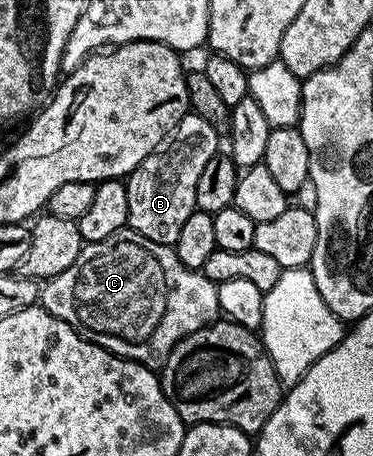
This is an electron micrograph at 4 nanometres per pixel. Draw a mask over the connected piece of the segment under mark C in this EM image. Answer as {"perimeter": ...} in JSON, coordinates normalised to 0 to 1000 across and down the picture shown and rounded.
{"perimeter":[[[343,500],[311,504],[306,513],[263,531],[228,531],[217,542],[212,561],[201,561],[201,579],[190,579],[190,588],[180,588],[180,596],[158,596],[158,605],[129,612],[107,629],[105,662],[126,684],[137,684],[137,693],[147,693],[158,702],[190,711],[196,726],[214,732],[233,748],[249,750],[257,759],[271,759],[282,768],[295,768],[295,772],[314,776],[322,785],[349,785],[351,792],[375,794],[378,800],[402,807],[440,803],[448,781],[469,763],[469,754],[480,754],[480,746],[512,737],[512,728],[534,728],[534,719],[558,715],[587,689],[587,649],[582,647],[579,618],[568,618],[536,592],[507,592],[499,588],[480,570],[466,542],[416,535],[416,526],[394,526],[394,518],[373,518],[373,509]]]}

